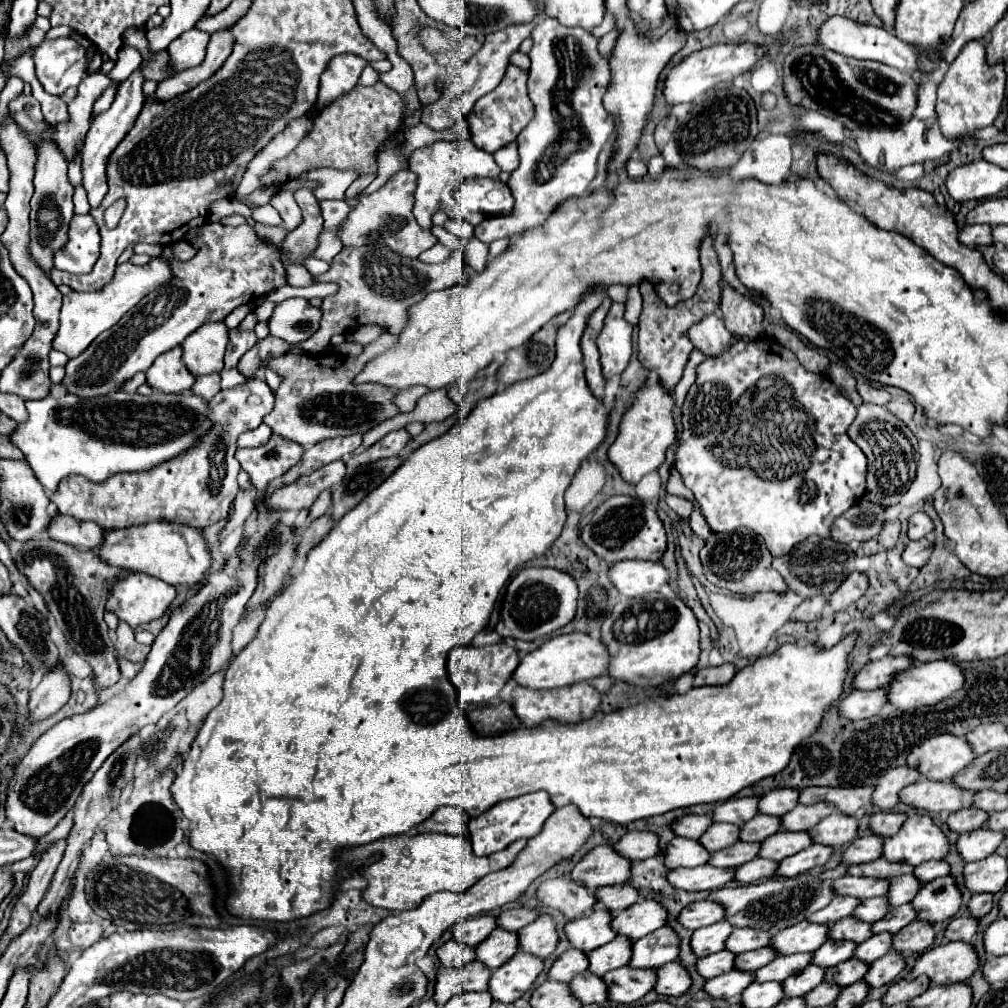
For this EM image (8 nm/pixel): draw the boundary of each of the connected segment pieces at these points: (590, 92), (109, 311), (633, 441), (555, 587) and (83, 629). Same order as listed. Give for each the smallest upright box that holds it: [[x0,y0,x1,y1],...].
[[476,17,612,245],[52,257,174,359],[608,383,676,483],[496,567,578,641],[18,539,132,687]]

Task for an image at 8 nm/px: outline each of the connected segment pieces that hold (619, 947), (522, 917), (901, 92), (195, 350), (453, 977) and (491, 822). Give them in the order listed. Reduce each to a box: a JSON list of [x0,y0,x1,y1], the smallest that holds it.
[[586,941,632,975],[496,909,538,933],[784,45,918,129],[184,321,228,375],[432,961,490,1007],[470,791,554,855]]

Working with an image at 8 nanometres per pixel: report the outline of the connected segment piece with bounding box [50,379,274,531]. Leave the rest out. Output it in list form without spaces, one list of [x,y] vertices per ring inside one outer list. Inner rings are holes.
[[[260,379],[246,381],[234,389],[224,389],[210,401],[212,407],[212,433],[196,445],[196,449],[190,449],[184,453],[184,457],[176,457],[176,461],[168,461],[166,465],[158,465],[152,469],[152,473],[120,473],[116,477],[110,477],[106,485],[92,485],[92,481],[84,481],[84,477],[68,477],[68,481],[60,483],[60,489],[56,497],[50,497],[50,501],[58,507],[62,515],[76,517],[78,521],[94,521],[102,529],[124,529],[132,525],[142,525],[148,521],[172,521],[182,523],[190,527],[208,527],[216,521],[222,521],[228,517],[230,505],[238,493],[236,475],[240,471],[240,463],[234,457],[236,451],[236,437],[248,429],[254,429],[262,423],[264,415],[268,415],[274,409],[274,393],[268,389],[268,385]]]

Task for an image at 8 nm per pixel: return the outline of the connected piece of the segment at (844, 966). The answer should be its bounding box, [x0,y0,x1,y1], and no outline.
[824,961,868,987]

